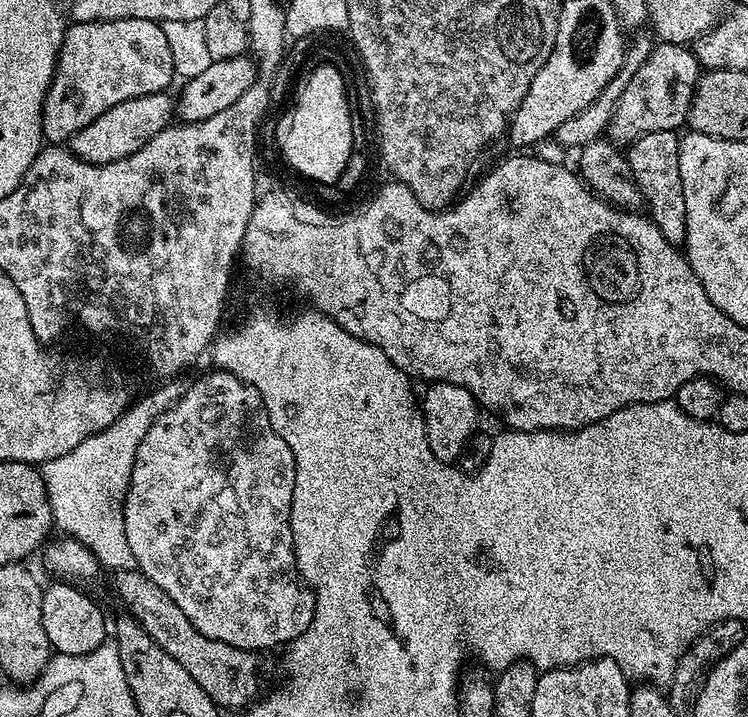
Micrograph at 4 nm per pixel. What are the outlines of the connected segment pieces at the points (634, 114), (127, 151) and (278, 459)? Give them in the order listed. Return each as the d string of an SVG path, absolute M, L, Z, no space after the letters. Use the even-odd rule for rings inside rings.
M660 42L657 43L657 45L658 46L647 56L646 60L633 72L632 76L630 78L627 77L624 89L622 90L622 94L616 102L616 108L612 111L612 117L608 119L606 136L607 139L616 146L630 145L634 143L634 141L636 141L638 138L645 136L648 133L656 133L658 130L666 129L668 131L675 131L676 129L679 129L678 126L681 125L681 127L683 127L687 121L689 102L692 101L693 90L700 77L700 67L696 60L696 56L693 55L691 49L685 45L670 44L666 42Z
M167 91L146 94L138 98L130 98L126 102L118 102L118 106L110 106L106 114L98 114L90 126L82 126L70 141L70 151L79 160L87 164L110 164L127 156L133 156L150 138L158 135L163 128L169 127L174 120L174 100L168 97Z
M212 370L209 376L204 376L201 380L196 380L193 384L189 383L184 389L179 401L171 408L165 408L164 413L157 418L146 430L142 442L136 451L134 466L130 474L128 492L124 496L124 529L126 530L126 542L130 542L130 554L134 554L136 568L144 573L150 582L162 586L170 598L190 618L190 622L199 632L206 634L210 638L218 638L218 642L226 642L230 646L238 646L246 649L247 652L259 653L260 648L272 648L275 644L287 646L292 643L298 634L302 634L310 626L316 609L316 597L298 579L296 570L296 551L294 550L294 540L292 539L292 495L294 494L294 482L296 481L296 463L294 454L290 446L272 428L272 423L268 417L268 412L264 409L262 398L253 384L239 380L232 372L223 370ZM230 542L236 548L238 558L236 566L246 568L244 572L234 572L230 568ZM204 572L222 572L222 578L232 578L230 588L224 590L208 590L208 584L214 588L214 578Z

